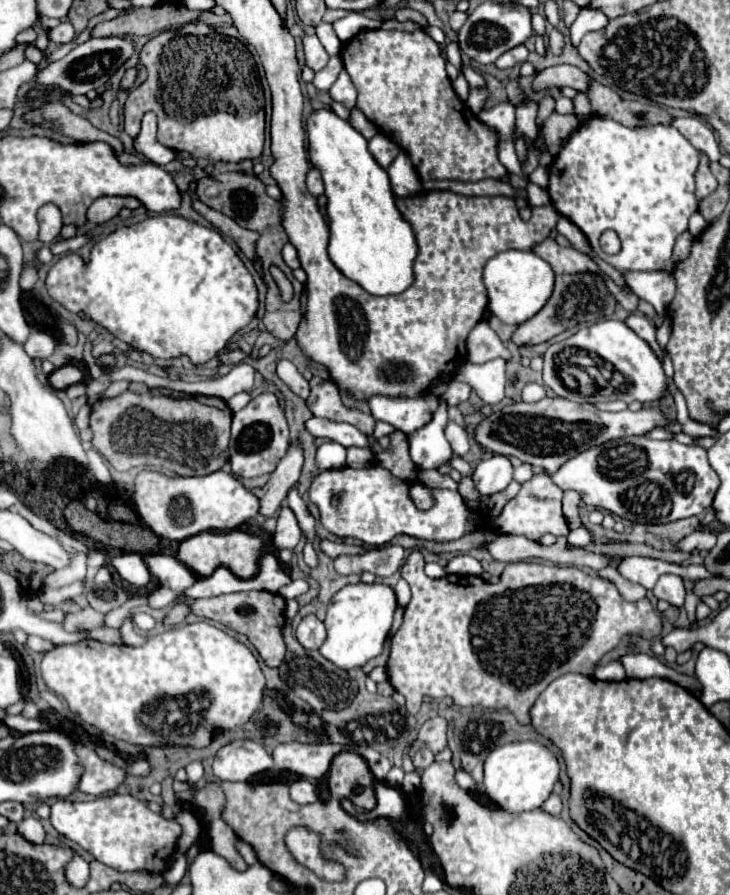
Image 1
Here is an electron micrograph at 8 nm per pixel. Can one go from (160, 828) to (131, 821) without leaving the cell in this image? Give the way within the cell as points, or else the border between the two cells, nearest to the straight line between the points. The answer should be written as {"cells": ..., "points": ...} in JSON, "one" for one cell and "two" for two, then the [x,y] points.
{"cells":"one","points":[[154,831]]}

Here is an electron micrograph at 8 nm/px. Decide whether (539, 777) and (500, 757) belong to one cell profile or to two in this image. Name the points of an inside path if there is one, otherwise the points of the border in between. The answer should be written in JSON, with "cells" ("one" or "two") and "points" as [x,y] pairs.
{"cells":"one","points":[[521,763]]}

